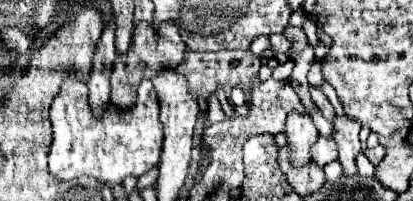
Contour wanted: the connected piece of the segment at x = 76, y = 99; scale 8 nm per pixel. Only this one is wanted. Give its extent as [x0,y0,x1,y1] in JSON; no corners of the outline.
[49,79,163,185]

